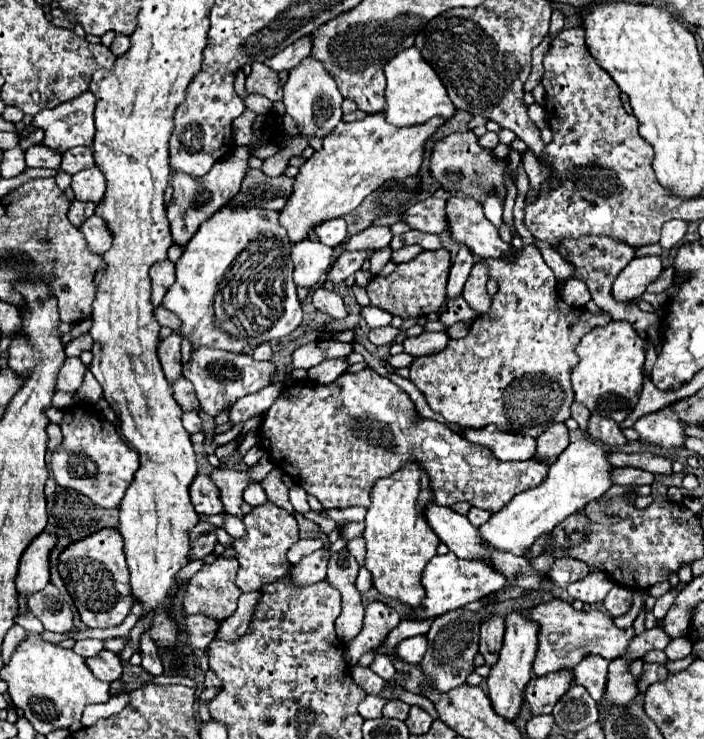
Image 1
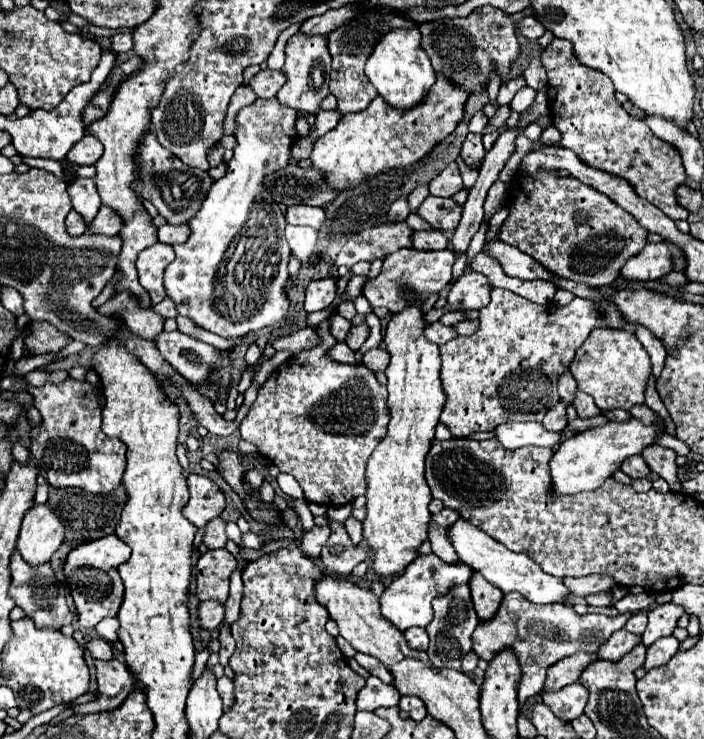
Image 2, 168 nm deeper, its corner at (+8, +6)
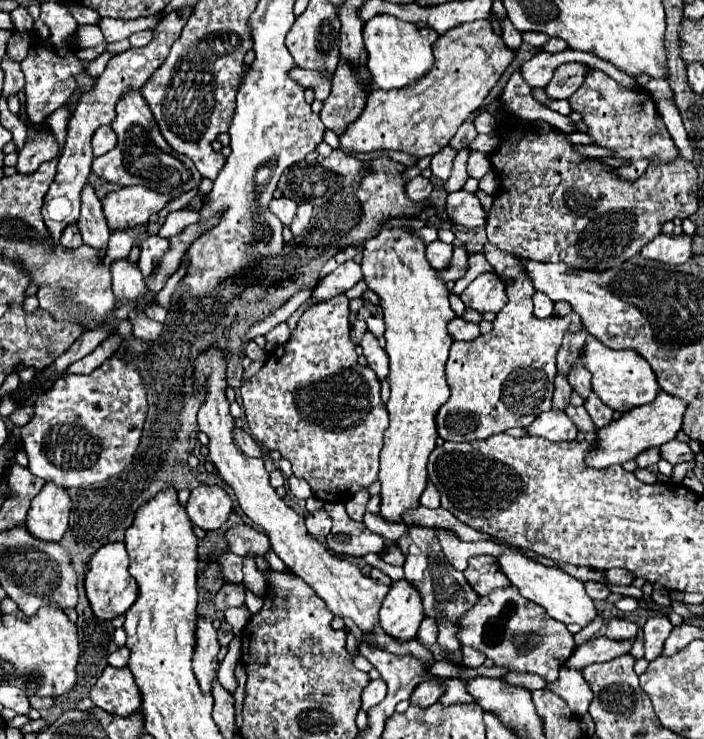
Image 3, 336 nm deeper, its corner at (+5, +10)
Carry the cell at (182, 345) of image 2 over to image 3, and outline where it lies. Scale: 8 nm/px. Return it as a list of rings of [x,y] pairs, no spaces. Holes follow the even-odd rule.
[[[145,314],[131,318],[131,324],[133,324],[133,336],[137,336],[141,340],[157,340],[159,334],[163,332],[163,324],[147,318]]]

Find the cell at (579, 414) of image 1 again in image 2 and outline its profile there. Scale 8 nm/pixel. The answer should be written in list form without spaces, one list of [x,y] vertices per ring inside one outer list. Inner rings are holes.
[[[564,372],[558,380],[558,392],[560,392],[560,398],[566,402],[566,404],[574,404],[574,398],[576,398],[576,380],[570,376],[570,372]]]

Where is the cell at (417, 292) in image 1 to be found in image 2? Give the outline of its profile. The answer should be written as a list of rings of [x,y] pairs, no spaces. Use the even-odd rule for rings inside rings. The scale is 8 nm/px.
[[[408,248],[408,250],[396,250],[396,254],[390,254],[388,258],[384,258],[382,270],[376,278],[368,280],[364,284],[362,294],[366,296],[366,300],[370,302],[372,308],[388,308],[392,314],[408,308],[412,302],[406,300],[404,296],[408,292],[416,294],[416,302],[414,304],[422,304],[426,302],[432,294],[440,294],[452,280],[452,264],[454,264],[454,252],[452,250],[422,250],[418,252],[416,248]]]

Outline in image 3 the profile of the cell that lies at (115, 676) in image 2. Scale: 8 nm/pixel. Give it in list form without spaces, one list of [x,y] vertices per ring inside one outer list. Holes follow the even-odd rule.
[[[107,666],[91,688],[91,700],[105,712],[123,718],[141,712],[141,692],[129,668]]]

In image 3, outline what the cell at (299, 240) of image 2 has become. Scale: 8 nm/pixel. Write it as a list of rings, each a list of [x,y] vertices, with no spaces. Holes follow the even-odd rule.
[[[303,202],[303,204],[297,206],[295,218],[293,218],[293,222],[291,222],[291,230],[293,230],[293,234],[303,234],[303,230],[305,230],[307,224],[309,224],[311,210],[313,210],[313,206],[311,206],[309,202]]]

